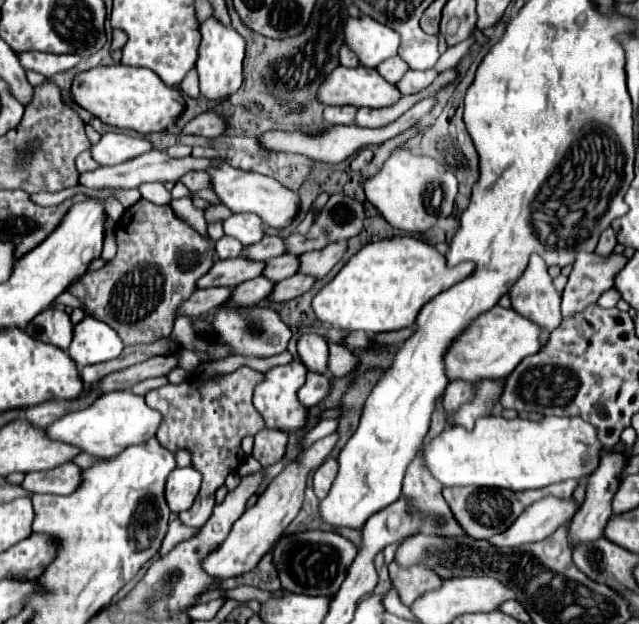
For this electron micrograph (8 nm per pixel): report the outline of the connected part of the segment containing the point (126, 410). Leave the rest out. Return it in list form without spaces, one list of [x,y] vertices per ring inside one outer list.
[[[116,391],[116,393],[104,393],[88,409],[64,415],[54,425],[50,425],[46,431],[52,439],[76,445],[90,455],[112,459],[118,453],[122,453],[126,447],[144,443],[150,437],[154,437],[160,427],[160,421],[162,421],[162,415],[150,409],[144,397],[134,395],[132,391]]]

